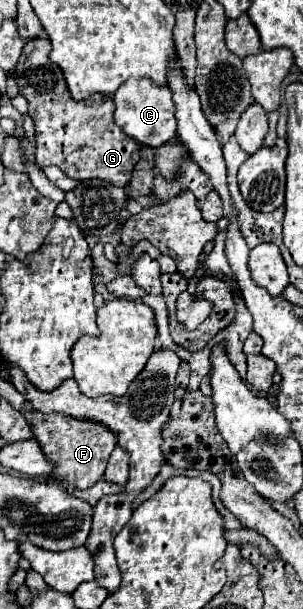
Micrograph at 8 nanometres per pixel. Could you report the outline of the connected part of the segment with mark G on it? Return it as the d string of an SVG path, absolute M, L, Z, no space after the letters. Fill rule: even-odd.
M28 40L22 58L16 64L16 80L22 96L30 104L30 116L36 126L36 164L40 168L58 166L74 180L100 178L114 186L128 186L134 166L140 160L140 144L118 130L110 96L92 94L82 102L72 100L62 70L48 58L50 50L52 46L48 40Z

